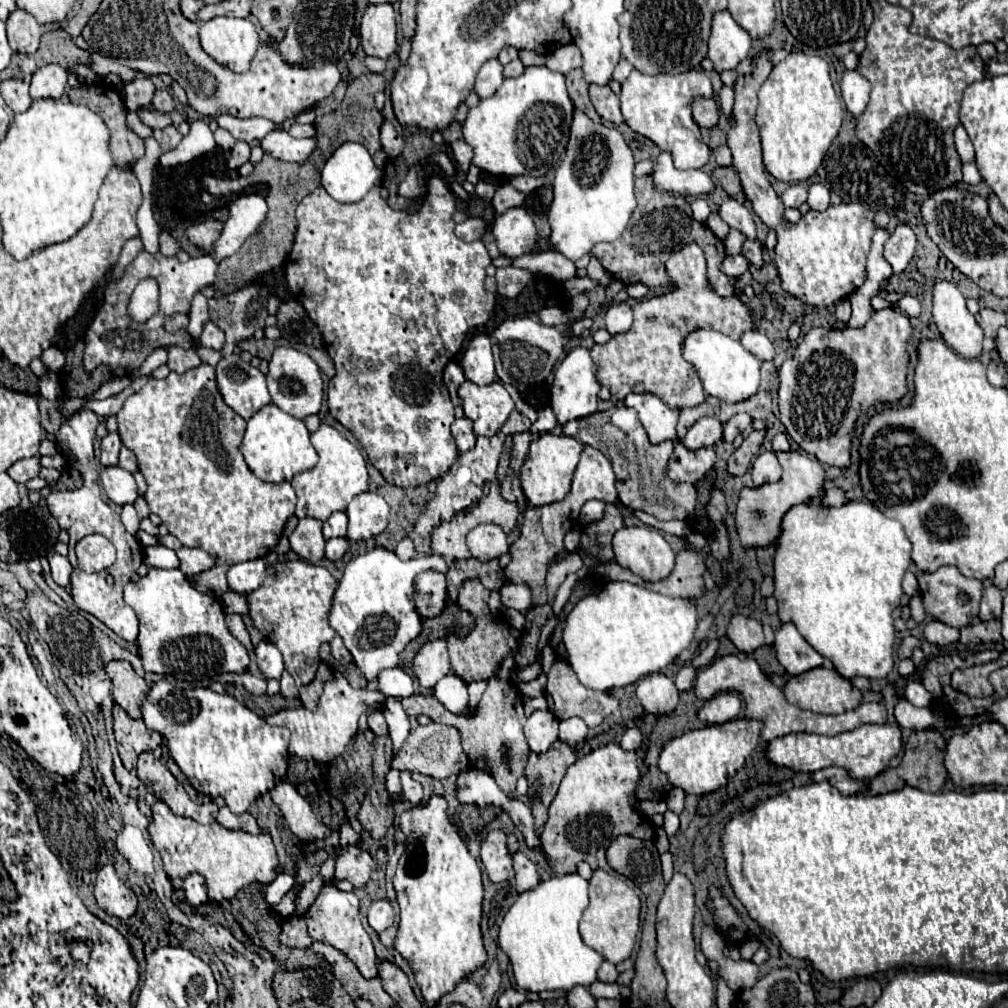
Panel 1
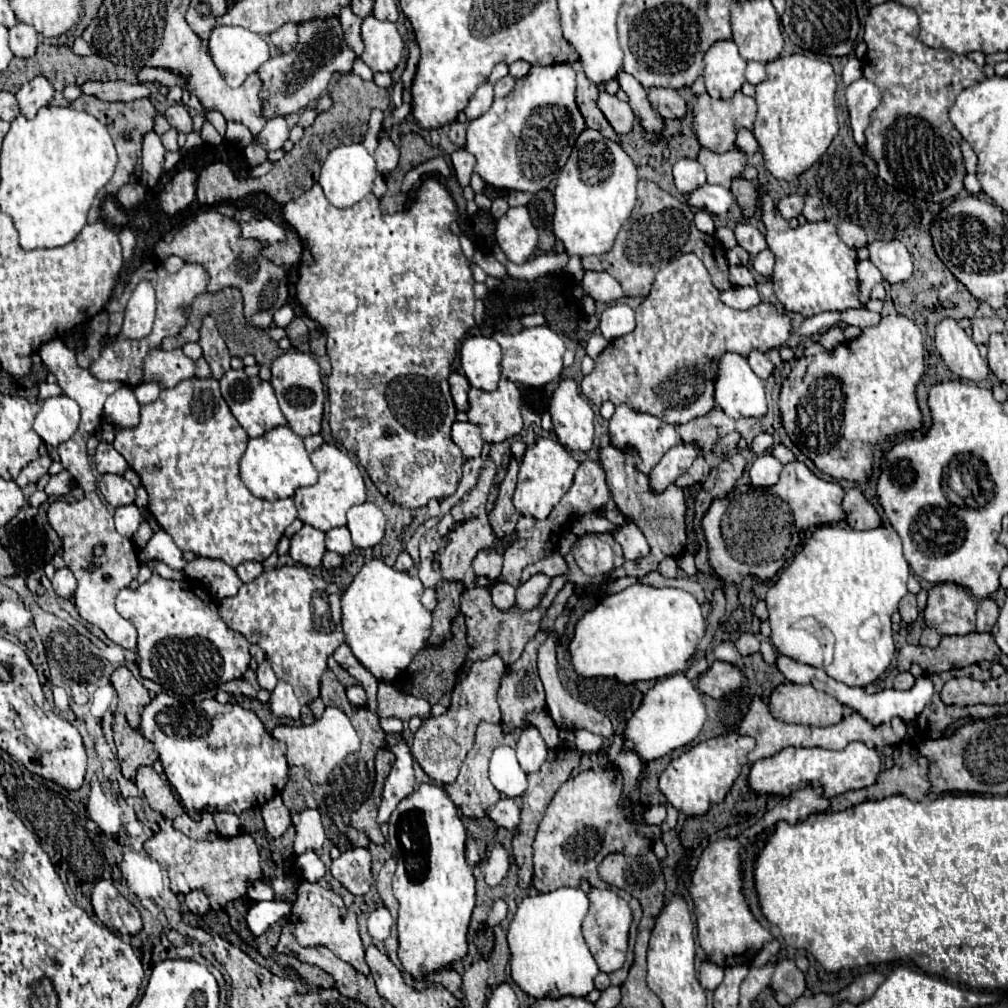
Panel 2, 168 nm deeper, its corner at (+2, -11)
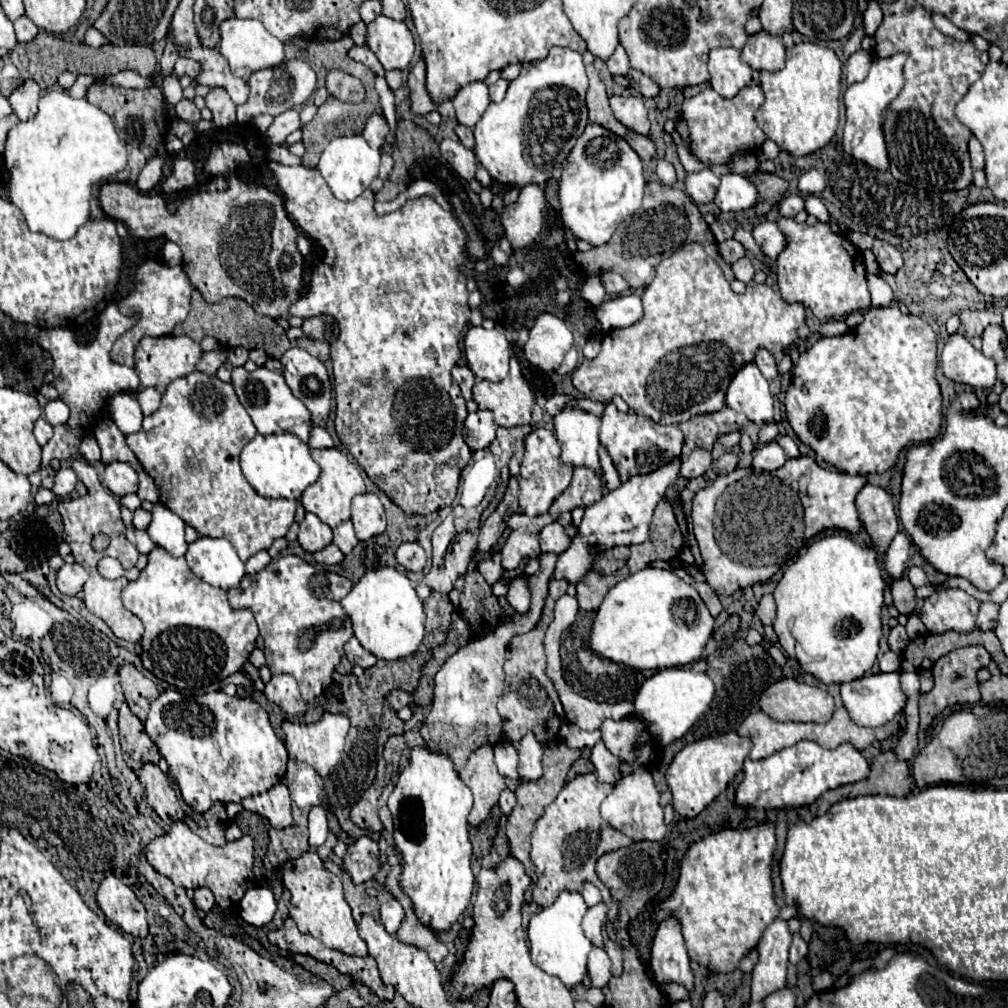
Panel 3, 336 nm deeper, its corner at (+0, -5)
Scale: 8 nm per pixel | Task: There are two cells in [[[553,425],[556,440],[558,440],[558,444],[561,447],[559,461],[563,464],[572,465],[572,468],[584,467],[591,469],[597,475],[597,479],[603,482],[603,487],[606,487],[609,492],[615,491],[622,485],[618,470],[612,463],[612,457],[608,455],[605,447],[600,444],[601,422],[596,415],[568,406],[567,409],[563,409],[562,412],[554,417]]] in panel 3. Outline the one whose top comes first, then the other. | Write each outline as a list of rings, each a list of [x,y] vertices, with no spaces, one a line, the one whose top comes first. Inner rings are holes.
[[[569,407],[563,409],[554,417],[556,440],[561,447],[559,461],[575,467],[591,469],[602,478],[598,447],[600,447],[601,422],[596,415],[585,413],[579,409]]]
[[[602,444],[598,447],[598,455],[598,460],[600,461],[603,470],[603,476],[600,481],[603,482],[603,487],[606,487],[609,492],[615,491],[620,485],[622,485],[622,480],[618,475],[618,470],[612,463],[612,457],[608,455],[608,451],[606,451]]]

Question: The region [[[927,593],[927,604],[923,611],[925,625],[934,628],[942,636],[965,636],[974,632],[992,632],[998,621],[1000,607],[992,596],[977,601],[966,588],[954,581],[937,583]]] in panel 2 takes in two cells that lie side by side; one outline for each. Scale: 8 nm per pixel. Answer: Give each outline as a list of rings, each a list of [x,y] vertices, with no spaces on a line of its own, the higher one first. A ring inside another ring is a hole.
[[[945,581],[935,584],[927,593],[927,604],[923,611],[926,626],[934,628],[942,636],[965,636],[976,632],[978,601],[966,588],[954,581]]]
[[[991,597],[978,600],[977,604],[977,629],[976,632],[992,632],[999,618],[999,606]]]

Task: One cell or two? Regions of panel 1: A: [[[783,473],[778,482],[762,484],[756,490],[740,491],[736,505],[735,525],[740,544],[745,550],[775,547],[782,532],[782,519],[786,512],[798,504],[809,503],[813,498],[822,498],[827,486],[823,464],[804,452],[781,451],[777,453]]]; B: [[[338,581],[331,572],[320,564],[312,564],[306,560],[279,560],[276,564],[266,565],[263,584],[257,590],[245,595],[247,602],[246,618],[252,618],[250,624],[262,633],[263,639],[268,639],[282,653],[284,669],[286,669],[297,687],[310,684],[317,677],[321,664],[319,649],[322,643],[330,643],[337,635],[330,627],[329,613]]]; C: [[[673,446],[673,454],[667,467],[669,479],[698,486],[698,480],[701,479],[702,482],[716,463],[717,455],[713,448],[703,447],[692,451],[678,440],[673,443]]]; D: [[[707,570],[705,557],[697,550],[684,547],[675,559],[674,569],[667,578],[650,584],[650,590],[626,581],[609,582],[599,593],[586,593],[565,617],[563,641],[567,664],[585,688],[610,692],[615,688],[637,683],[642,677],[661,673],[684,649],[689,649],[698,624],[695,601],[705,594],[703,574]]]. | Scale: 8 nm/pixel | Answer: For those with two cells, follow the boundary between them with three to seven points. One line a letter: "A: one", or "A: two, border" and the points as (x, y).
A: one
B: one
C: one
D: two, border (650, 590), (653, 589), (667, 595), (690, 597), (693, 600)

